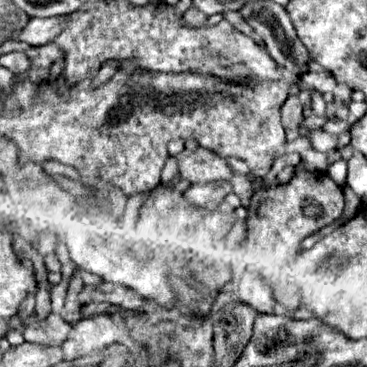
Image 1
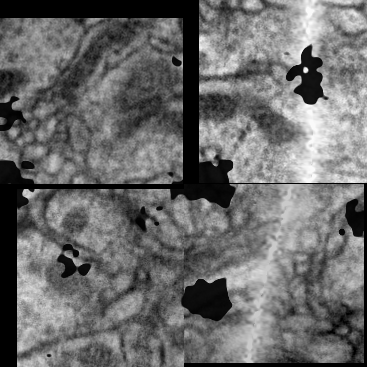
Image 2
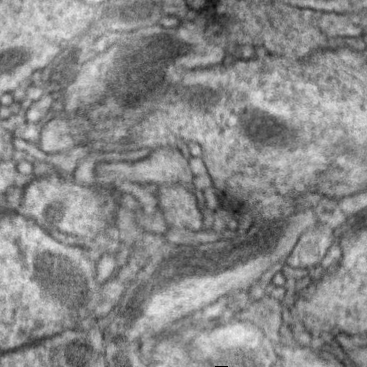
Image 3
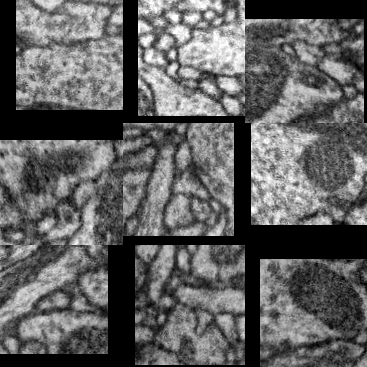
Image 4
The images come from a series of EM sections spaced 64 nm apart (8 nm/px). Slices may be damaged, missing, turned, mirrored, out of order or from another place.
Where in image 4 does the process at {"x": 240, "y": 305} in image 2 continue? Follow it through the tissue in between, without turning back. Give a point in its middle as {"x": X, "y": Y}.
{"x": 54, "y": 302}

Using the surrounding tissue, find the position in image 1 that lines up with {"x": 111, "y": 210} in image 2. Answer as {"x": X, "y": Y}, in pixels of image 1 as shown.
{"x": 277, "y": 200}

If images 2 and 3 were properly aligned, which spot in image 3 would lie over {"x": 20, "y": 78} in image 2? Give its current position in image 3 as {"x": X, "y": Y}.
{"x": 19, "y": 58}

